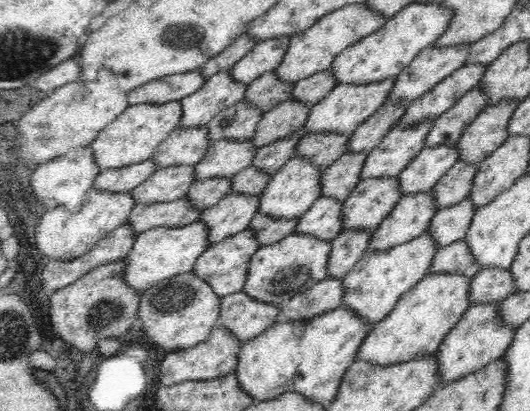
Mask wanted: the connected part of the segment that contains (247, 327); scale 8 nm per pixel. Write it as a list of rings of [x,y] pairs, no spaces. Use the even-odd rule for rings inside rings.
[[[244,290],[221,297],[217,325],[230,329],[243,343],[274,326],[279,306],[250,296]]]

